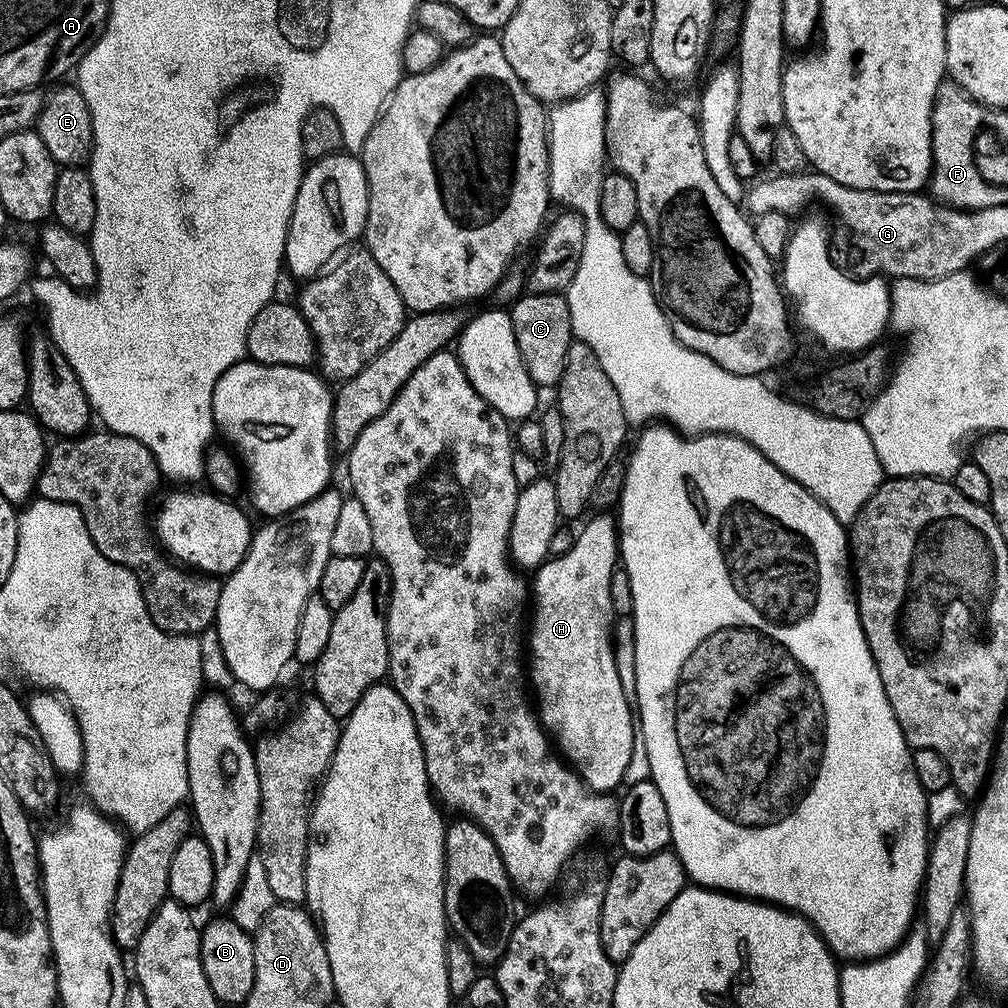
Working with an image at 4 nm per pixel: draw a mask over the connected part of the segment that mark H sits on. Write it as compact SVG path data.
M596 514L596 517L576 532L576 541L566 554L553 556L544 561L535 569L536 581L530 584L530 600L536 609L530 612L530 627L526 632L526 672L530 677L530 688L534 693L535 703L538 705L538 715L541 724L544 725L549 737L554 741L555 747L562 753L563 759L570 762L576 773L584 779L584 784L594 792L615 793L624 784L626 765L630 762L630 754L638 742L638 724L634 719L634 708L629 696L622 690L622 678L618 678L618 666L614 666L614 650L612 649L612 629L614 627L614 613L610 602L610 578L618 570L620 558L620 534L618 520L612 514Z

